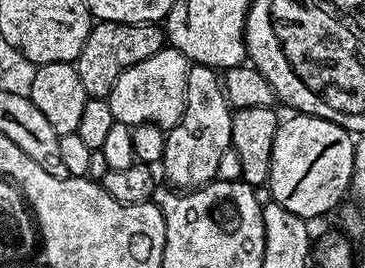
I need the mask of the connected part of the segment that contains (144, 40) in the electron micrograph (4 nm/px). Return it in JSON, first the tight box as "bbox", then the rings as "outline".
{"bbox":[75,22,166,99],"outline":[[[97,22],[86,37],[86,45],[82,45],[82,53],[78,53],[75,69],[82,80],[82,89],[93,99],[107,99],[114,89],[114,81],[130,65],[138,65],[138,61],[146,61],[146,57],[154,57],[166,45],[166,36],[155,23],[105,23]]]}

